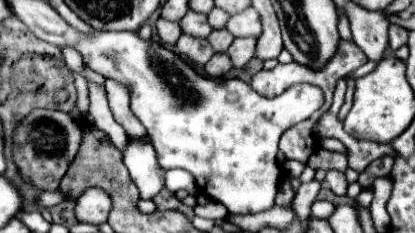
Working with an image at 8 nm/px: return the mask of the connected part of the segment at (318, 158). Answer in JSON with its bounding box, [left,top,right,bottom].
[308,148,348,171]

